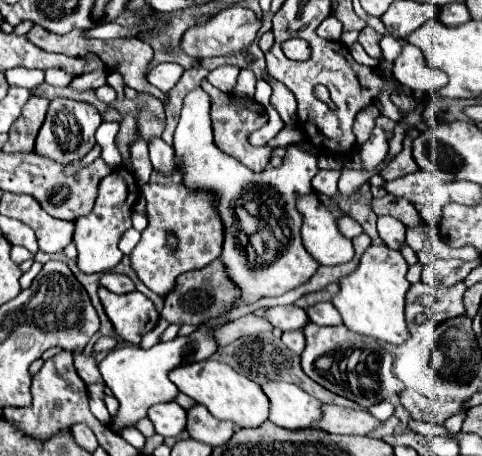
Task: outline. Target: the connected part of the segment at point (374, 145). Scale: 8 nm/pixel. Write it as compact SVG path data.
M375 126L371 138L359 150L359 156L361 156L361 162L363 162L363 170L365 172L375 172L377 166L385 160L387 152L389 152L387 136L385 136L385 132L381 128Z

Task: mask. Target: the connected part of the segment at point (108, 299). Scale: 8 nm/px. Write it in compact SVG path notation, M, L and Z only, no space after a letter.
M99 286L99 298L115 332L129 344L139 344L141 336L151 332L159 322L153 302L137 290L131 294L113 294Z

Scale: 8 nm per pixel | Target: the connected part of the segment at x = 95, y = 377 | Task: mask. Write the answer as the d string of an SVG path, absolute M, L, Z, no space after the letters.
M85 354L75 356L75 368L77 368L79 378L85 384L89 385L101 382L101 376L99 376L99 370L97 370L97 362L93 360L93 356L85 356Z

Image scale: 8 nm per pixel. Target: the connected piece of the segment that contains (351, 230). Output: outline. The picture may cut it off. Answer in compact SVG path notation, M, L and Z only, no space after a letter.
M347 216L337 218L337 228L345 238L355 238L355 236L359 236L363 232L363 228L353 218L347 218Z

